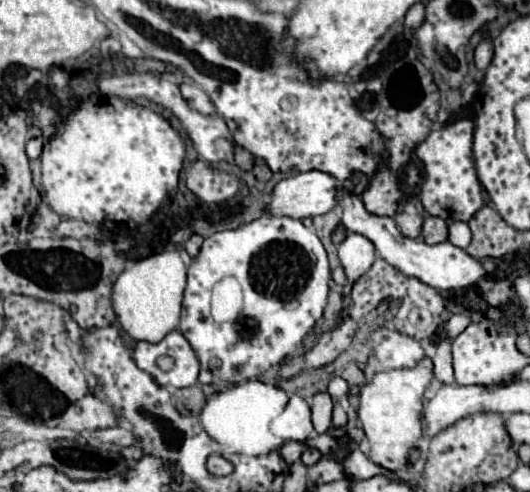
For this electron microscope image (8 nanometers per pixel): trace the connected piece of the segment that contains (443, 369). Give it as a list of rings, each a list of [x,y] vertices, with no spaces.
[[[443,337],[437,343],[431,359],[433,359],[433,367],[435,367],[433,369],[435,377],[447,385],[453,383],[455,377],[453,377],[453,365],[451,365],[451,339],[449,337]]]

